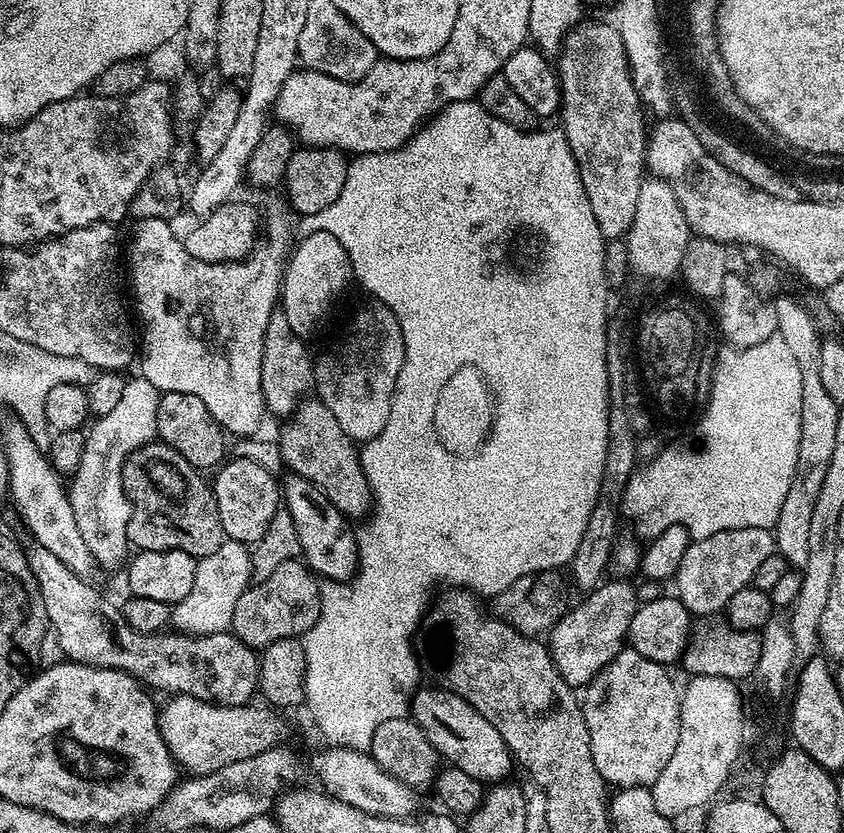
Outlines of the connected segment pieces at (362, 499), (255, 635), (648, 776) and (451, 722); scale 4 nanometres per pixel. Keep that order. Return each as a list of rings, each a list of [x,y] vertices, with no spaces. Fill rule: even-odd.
[[[310,399],[303,401],[285,423],[287,425],[280,434],[278,456],[281,456],[291,473],[296,473],[318,487],[329,505],[338,509],[344,517],[350,520],[363,519],[371,509],[372,499],[369,484],[361,470],[359,453],[338,426],[333,411],[322,400]]]
[[[294,559],[286,562],[286,566],[278,566],[278,570],[274,570],[274,574],[270,574],[270,578],[266,578],[266,582],[252,584],[244,591],[242,598],[238,598],[238,602],[234,606],[230,625],[230,632],[236,635],[233,637],[251,650],[263,650],[279,640],[303,637],[316,625],[316,620],[320,616],[320,601],[314,595],[314,588],[312,592],[311,579],[313,580],[313,577],[310,575],[309,569],[299,559]]]
[[[630,646],[613,657],[609,664],[588,681],[584,692],[584,721],[582,727],[588,734],[592,761],[600,771],[601,780],[621,788],[648,788],[659,776],[666,773],[666,762],[678,745],[679,710],[681,693],[664,677],[665,669]]]
[[[419,689],[414,696],[414,708],[416,704],[415,721],[426,733],[427,740],[431,742],[437,753],[453,767],[462,769],[470,777],[478,780],[482,784],[498,784],[501,783],[514,768],[514,762],[511,752],[506,747],[504,739],[489,724],[485,724],[481,716],[477,714],[473,707],[463,703],[463,700],[456,693],[447,693],[445,689],[423,690]]]

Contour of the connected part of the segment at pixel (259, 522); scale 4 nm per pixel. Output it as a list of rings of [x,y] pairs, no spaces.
[[[239,458],[230,460],[215,473],[217,474],[216,484],[214,483],[216,513],[220,515],[225,537],[229,541],[255,546],[262,538],[262,534],[266,534],[266,526],[270,526],[270,518],[274,518],[276,509],[281,507],[282,488],[278,480],[276,482],[275,478],[267,472],[269,469],[265,465]]]

